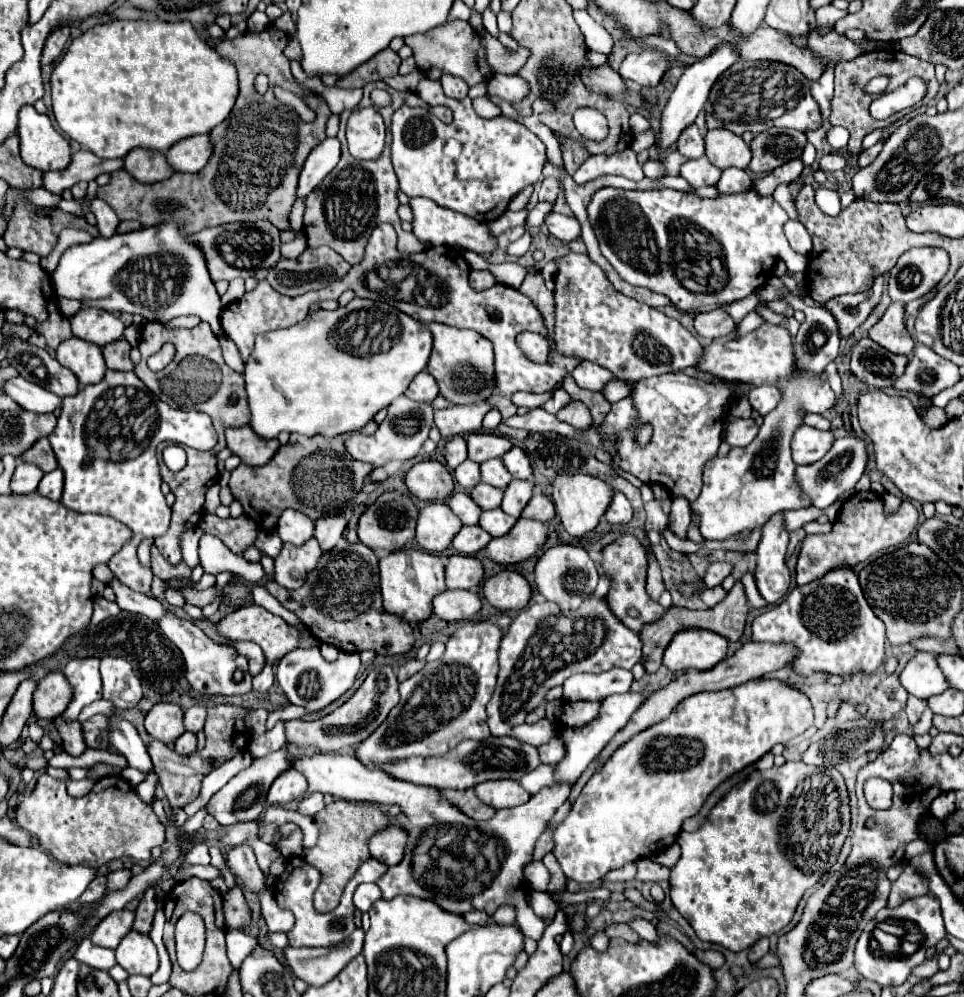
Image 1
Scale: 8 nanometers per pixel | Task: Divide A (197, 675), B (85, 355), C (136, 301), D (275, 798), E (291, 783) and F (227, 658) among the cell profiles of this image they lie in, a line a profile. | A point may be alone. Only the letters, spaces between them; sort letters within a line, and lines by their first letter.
A F
B
C
D E

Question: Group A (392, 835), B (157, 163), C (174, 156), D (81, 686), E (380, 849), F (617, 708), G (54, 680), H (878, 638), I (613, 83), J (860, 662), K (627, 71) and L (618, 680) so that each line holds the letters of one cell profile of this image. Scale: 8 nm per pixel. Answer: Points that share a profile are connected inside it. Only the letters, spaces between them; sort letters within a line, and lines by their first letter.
A E
B
C
D
F
G
H J
I
K
L

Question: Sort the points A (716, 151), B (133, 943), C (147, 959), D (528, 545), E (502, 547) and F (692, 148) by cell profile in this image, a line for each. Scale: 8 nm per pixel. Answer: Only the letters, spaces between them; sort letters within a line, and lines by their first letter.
A
B C
D E
F

